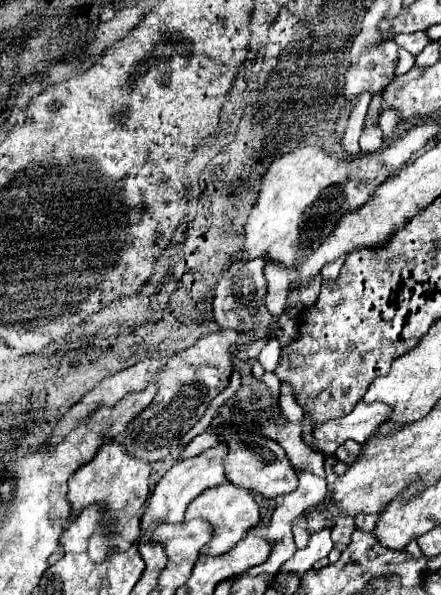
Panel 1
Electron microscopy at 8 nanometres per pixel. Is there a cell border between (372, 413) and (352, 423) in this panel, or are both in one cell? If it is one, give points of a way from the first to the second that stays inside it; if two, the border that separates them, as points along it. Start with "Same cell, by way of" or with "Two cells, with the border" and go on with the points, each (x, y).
Same cell, by way of (361, 415)

